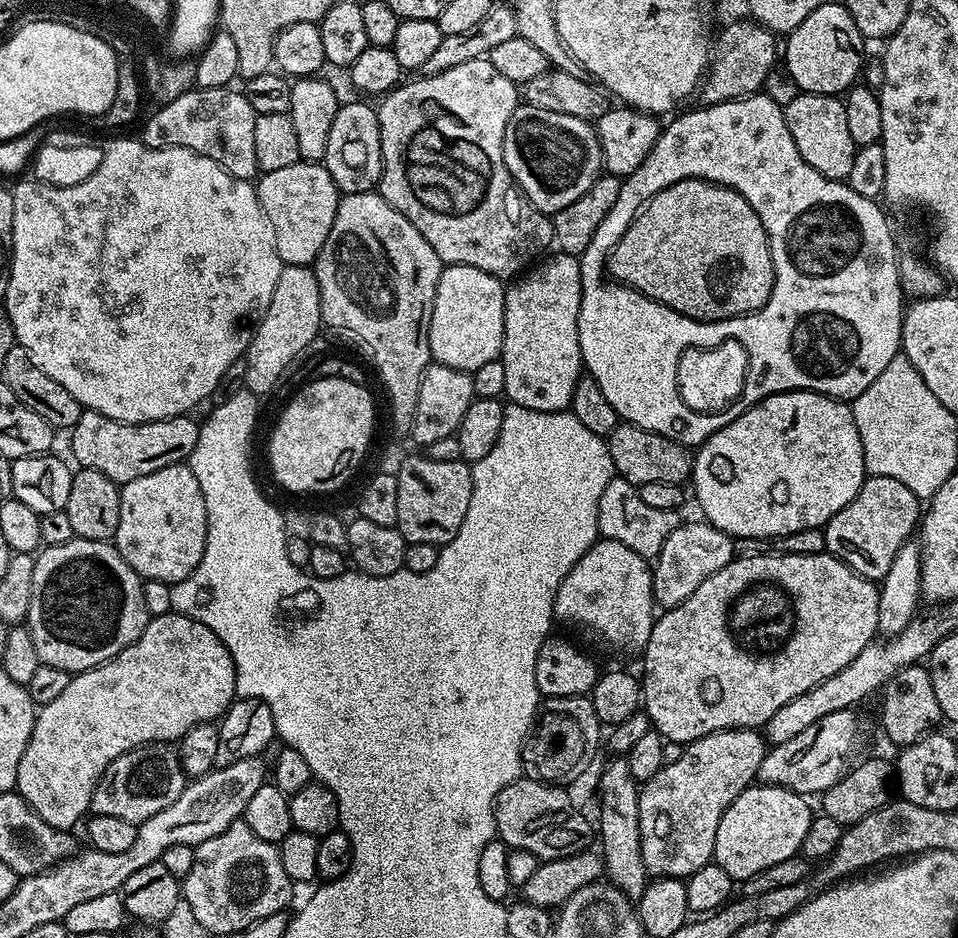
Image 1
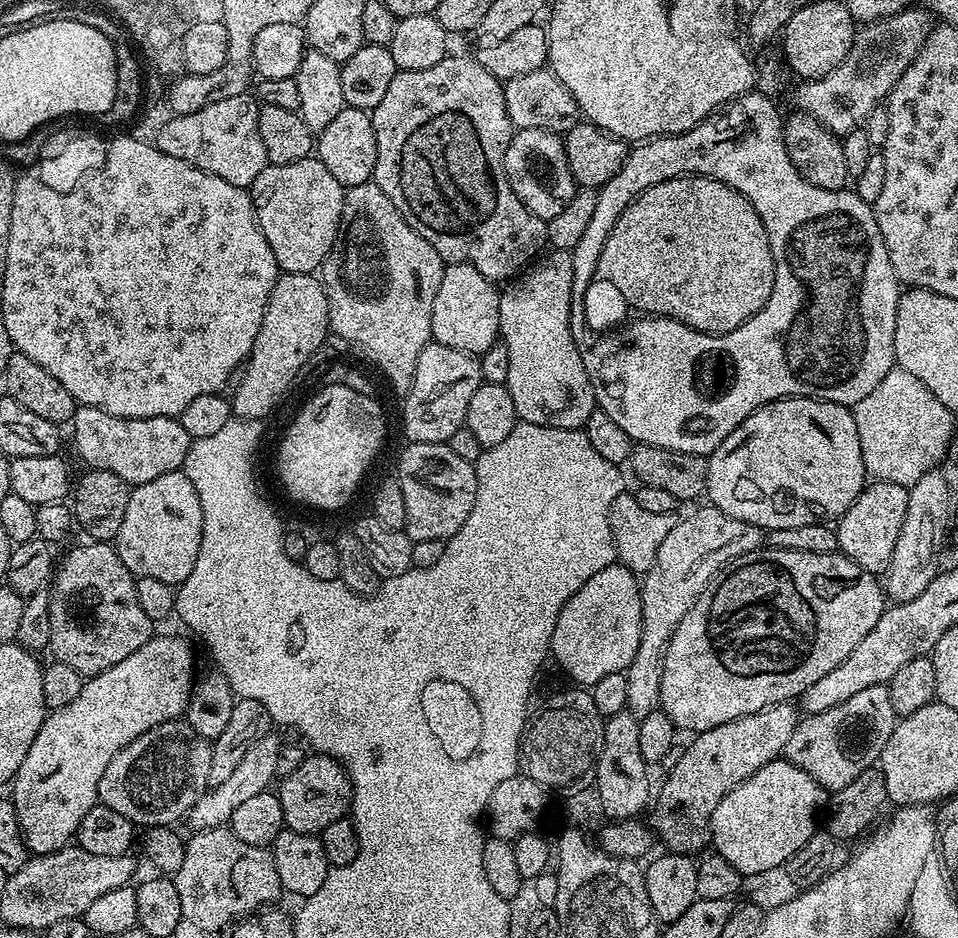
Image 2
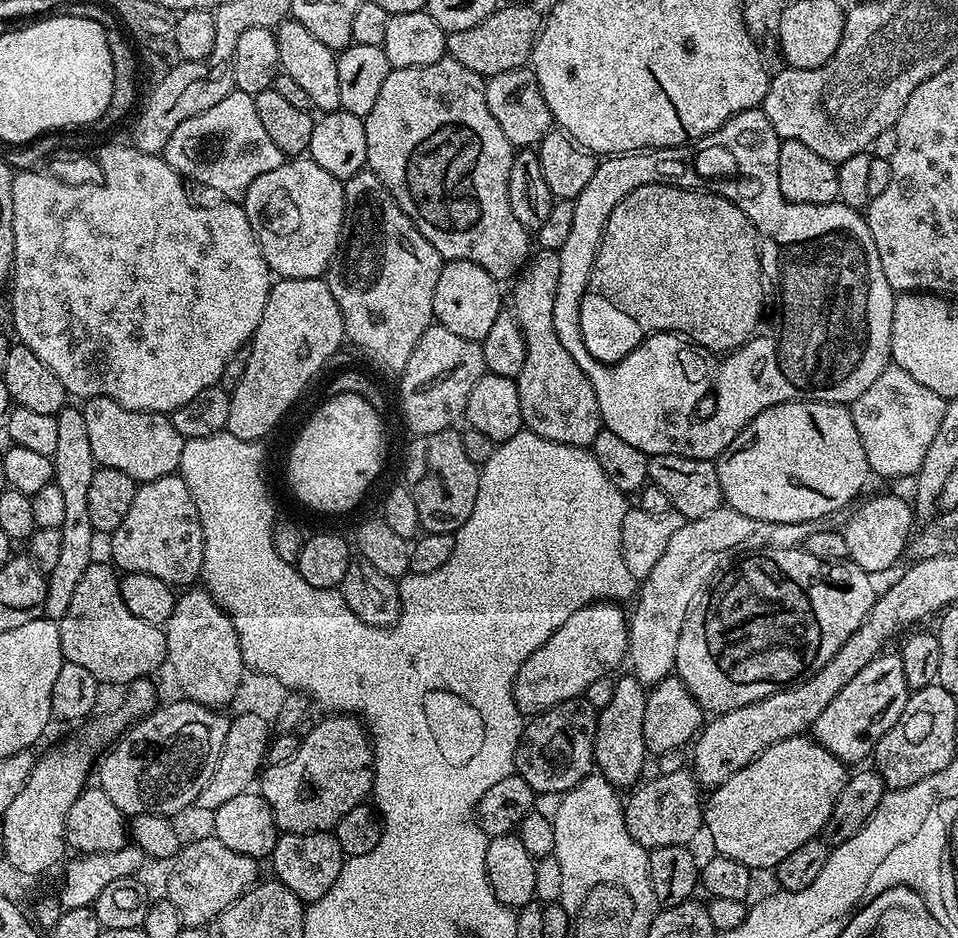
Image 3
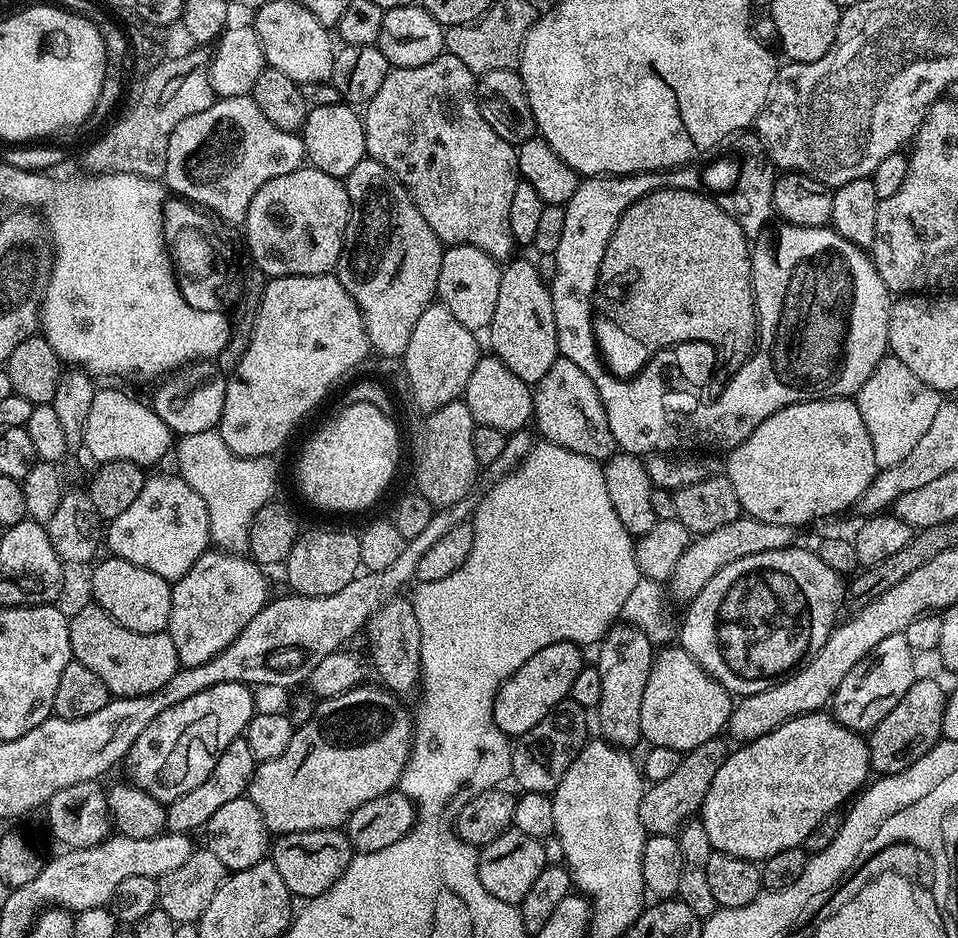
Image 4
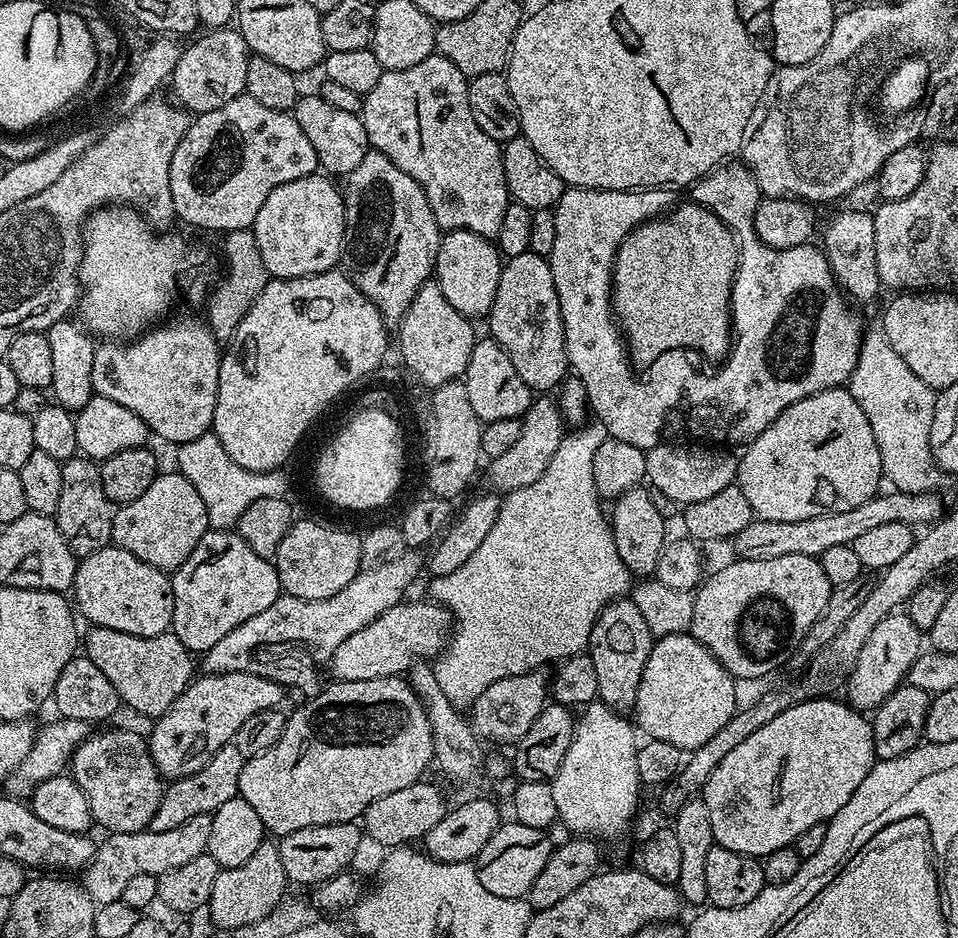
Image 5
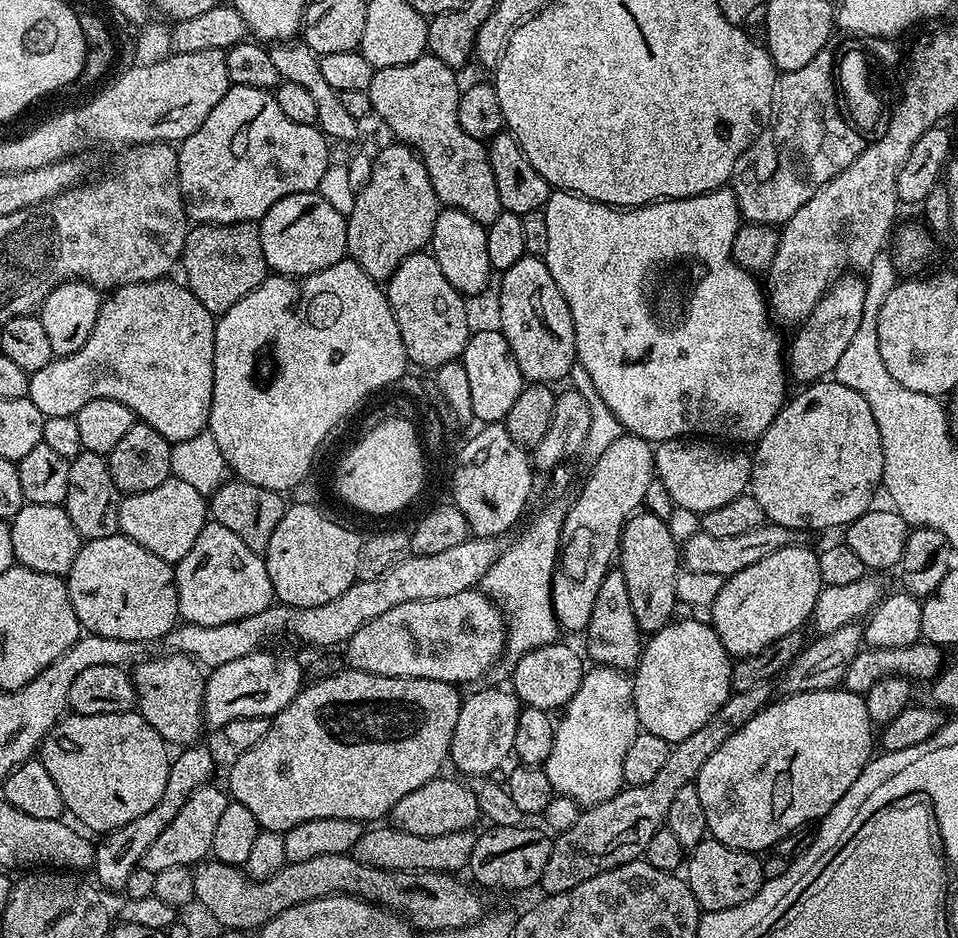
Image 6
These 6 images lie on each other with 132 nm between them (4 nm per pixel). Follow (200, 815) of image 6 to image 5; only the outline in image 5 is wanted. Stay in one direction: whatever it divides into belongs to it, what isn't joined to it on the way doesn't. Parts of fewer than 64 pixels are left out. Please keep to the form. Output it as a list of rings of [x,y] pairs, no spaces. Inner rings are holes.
[[[207,815],[190,818],[190,822],[182,822],[182,826],[174,826],[174,830],[111,833],[107,837],[109,840],[99,841],[92,860],[83,869],[82,875],[84,877],[82,877],[82,883],[85,890],[90,894],[93,902],[101,906],[119,900],[122,890],[126,890],[126,882],[130,882],[130,878],[135,878],[138,874],[150,874],[159,878],[162,874],[166,874],[166,870],[174,870],[177,866],[182,866],[185,862],[192,861],[193,858],[205,855],[210,842],[211,821],[211,815]]]

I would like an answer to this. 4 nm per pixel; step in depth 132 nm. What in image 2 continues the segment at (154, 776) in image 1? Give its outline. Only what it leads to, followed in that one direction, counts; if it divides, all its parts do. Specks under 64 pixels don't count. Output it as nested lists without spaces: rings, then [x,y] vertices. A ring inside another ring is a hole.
[[[187,719],[167,720],[114,754],[98,782],[99,803],[118,810],[136,826],[172,826],[179,816],[187,817],[198,798],[208,791],[211,769],[212,744],[203,740]]]

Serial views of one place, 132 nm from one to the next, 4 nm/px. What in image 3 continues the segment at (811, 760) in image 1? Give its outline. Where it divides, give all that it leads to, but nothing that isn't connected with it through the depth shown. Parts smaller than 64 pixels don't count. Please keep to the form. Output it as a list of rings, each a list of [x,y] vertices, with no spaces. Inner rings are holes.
[[[883,653],[870,661],[842,690],[830,701],[830,706],[818,714],[812,723],[811,735],[830,754],[834,754],[846,766],[856,766],[859,760],[873,755],[876,744],[881,740],[886,730],[894,726],[905,709],[910,689],[902,669],[898,654]]]

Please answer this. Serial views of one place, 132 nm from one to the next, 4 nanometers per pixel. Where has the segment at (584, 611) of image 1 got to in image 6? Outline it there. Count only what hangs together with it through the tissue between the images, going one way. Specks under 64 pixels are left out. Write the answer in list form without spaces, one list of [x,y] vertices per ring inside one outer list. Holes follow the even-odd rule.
[[[484,688],[473,696],[465,695],[458,714],[458,726],[454,726],[450,753],[451,763],[456,763],[457,770],[465,772],[468,778],[484,778],[492,774],[507,756],[511,757],[521,707],[511,690]]]

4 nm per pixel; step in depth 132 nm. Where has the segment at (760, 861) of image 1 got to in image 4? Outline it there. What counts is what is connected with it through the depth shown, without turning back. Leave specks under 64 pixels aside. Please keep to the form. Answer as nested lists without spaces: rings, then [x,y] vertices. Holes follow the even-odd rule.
[[[824,710],[787,720],[770,734],[741,743],[737,748],[737,752],[729,751],[722,766],[718,766],[718,774],[714,774],[714,782],[710,782],[698,813],[713,849],[734,858],[763,862],[774,858],[774,854],[782,854],[782,850],[801,847],[810,830],[826,814],[843,809],[870,780],[867,739],[842,727],[835,716]]]

